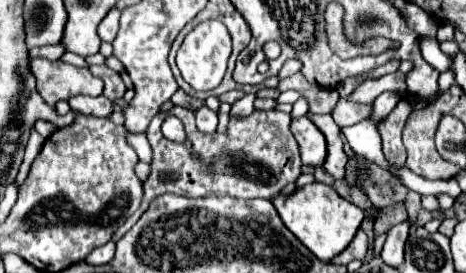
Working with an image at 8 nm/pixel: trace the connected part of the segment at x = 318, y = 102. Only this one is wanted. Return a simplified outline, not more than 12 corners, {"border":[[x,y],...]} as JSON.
{"border":[[302,73],[286,77],[280,91],[296,89],[310,101],[312,113],[332,113],[336,89],[308,83]]}

